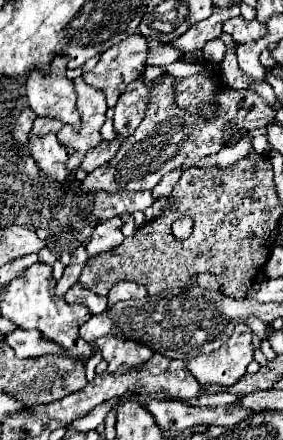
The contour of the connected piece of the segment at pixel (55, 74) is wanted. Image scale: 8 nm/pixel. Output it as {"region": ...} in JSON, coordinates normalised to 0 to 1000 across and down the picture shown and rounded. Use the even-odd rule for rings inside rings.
{"region":[[[194,125],[180,134],[173,170],[110,166],[95,175],[95,225],[131,266],[187,266],[244,280],[258,298],[279,298],[286,266],[272,252],[272,220],[230,161],[237,134],[223,125]]]}

